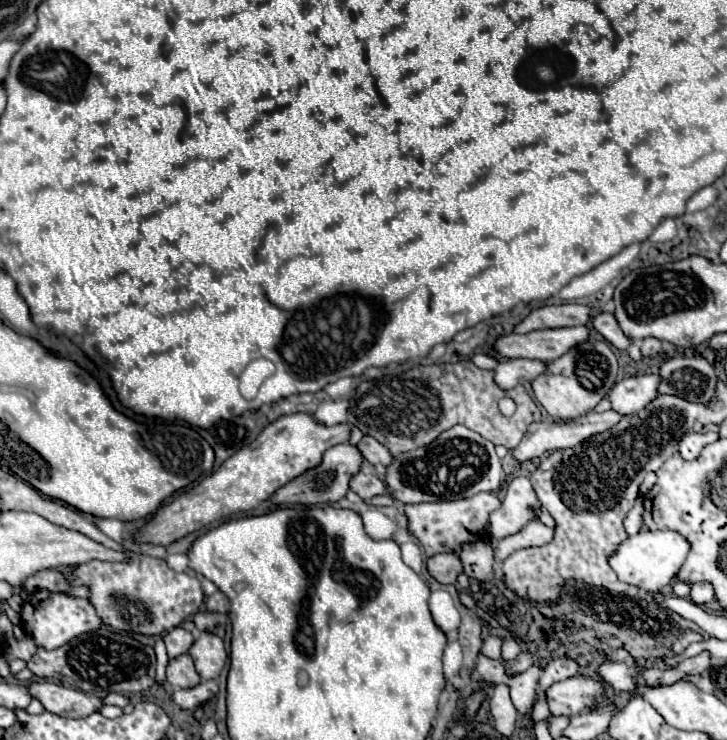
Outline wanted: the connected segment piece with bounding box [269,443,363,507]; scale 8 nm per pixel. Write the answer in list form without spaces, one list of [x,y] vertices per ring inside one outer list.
[[[343,443],[343,445],[333,445],[331,449],[327,449],[327,453],[323,453],[323,461],[315,467],[315,469],[307,469],[307,473],[301,473],[299,477],[291,479],[287,485],[279,487],[271,497],[271,505],[281,507],[281,505],[319,505],[319,503],[335,503],[339,499],[345,497],[347,489],[349,489],[349,479],[359,471],[363,463],[361,453],[351,445],[351,443]]]

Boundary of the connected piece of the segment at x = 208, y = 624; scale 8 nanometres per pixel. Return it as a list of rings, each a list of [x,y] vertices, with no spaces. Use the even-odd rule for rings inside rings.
[[[203,611],[203,613],[193,615],[193,623],[199,631],[209,631],[209,633],[215,633],[219,637],[225,635],[225,621],[227,621],[227,615],[223,615],[223,613]]]

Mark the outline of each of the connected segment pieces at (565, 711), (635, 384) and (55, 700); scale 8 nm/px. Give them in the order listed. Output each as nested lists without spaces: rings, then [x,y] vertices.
[[[571,677],[559,683],[553,683],[547,691],[547,705],[553,715],[577,715],[593,705],[597,705],[603,697],[605,689],[601,681]]]
[[[635,375],[615,383],[611,393],[607,393],[607,399],[611,401],[613,411],[631,415],[645,409],[657,397],[657,387],[659,375]]]
[[[33,681],[27,685],[29,695],[41,701],[41,705],[61,717],[87,717],[93,711],[99,711],[103,705],[99,697],[83,693],[79,689],[63,687],[51,681]]]

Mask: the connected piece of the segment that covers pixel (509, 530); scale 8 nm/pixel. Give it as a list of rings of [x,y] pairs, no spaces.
[[[513,477],[507,485],[507,493],[501,507],[493,511],[489,517],[489,527],[491,527],[487,531],[489,539],[503,539],[523,529],[535,517],[531,509],[537,505],[539,501],[535,497],[529,479]]]

